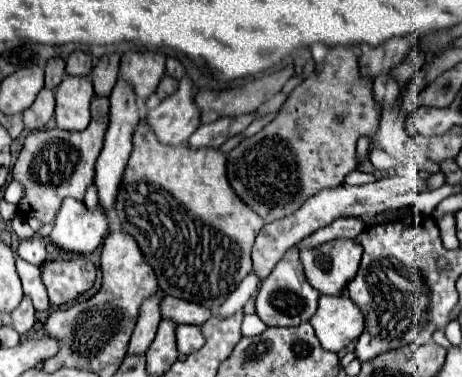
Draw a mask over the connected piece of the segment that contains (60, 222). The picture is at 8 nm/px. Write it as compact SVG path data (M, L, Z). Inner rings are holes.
M68 198L64 200L64 204L56 214L50 242L58 250L76 256L88 256L98 248L106 232L108 232L108 216L100 206L94 212L90 212L86 210L84 202Z

